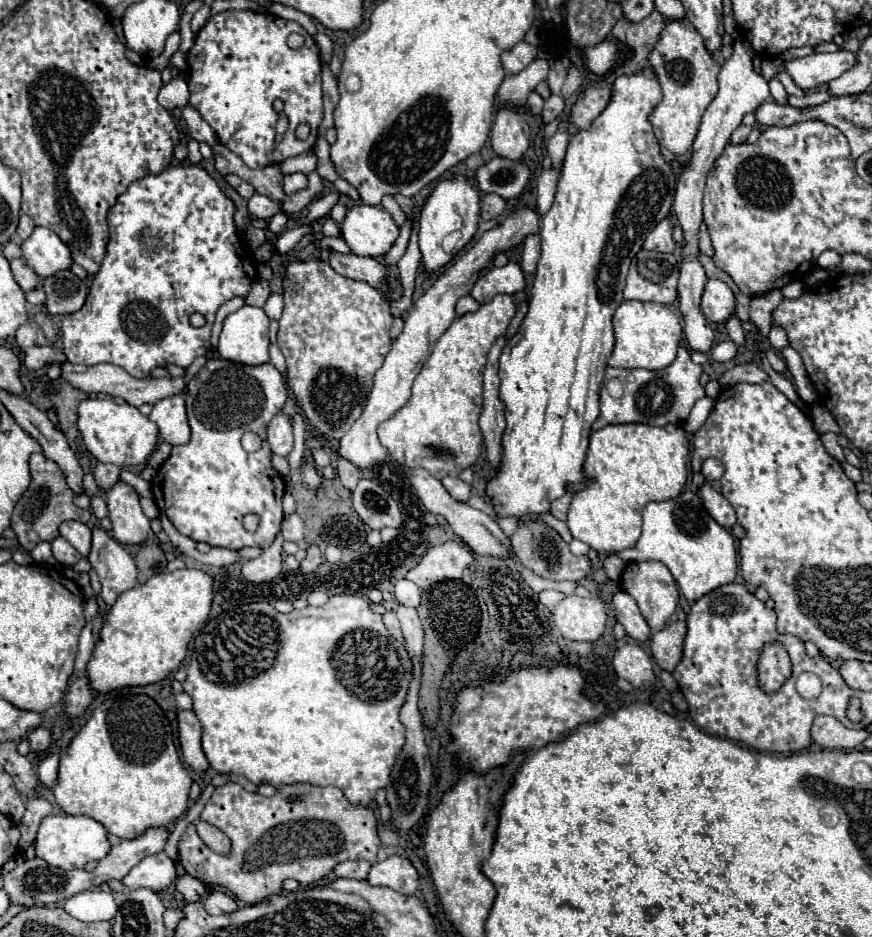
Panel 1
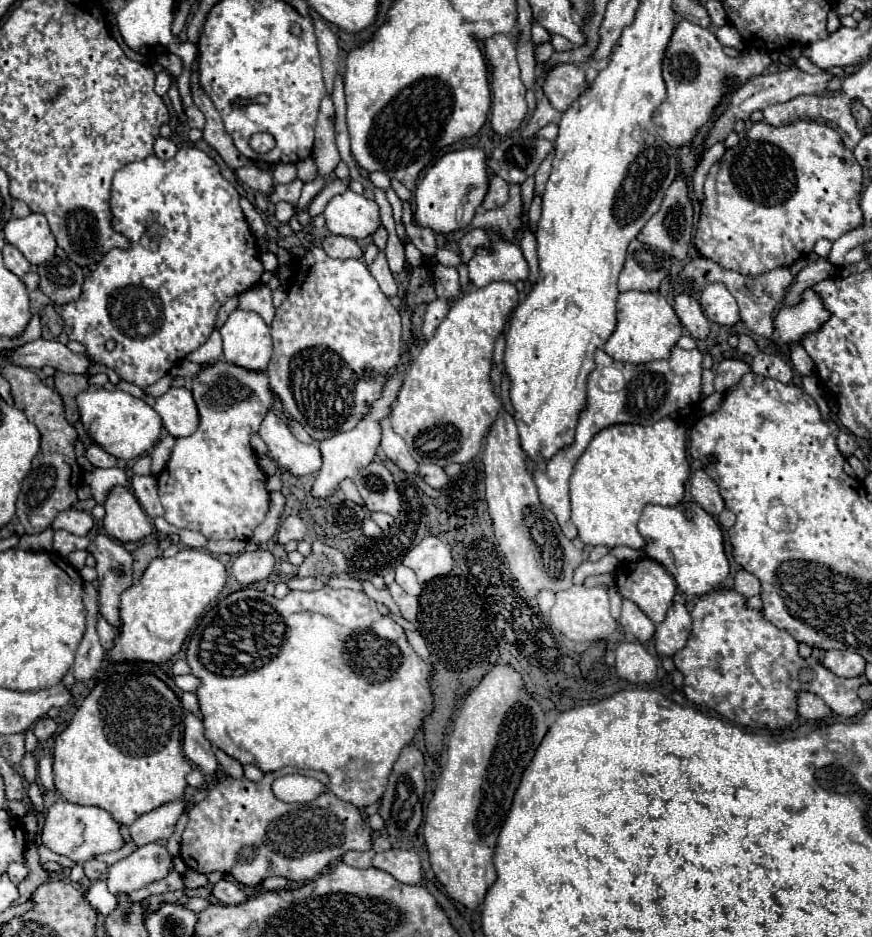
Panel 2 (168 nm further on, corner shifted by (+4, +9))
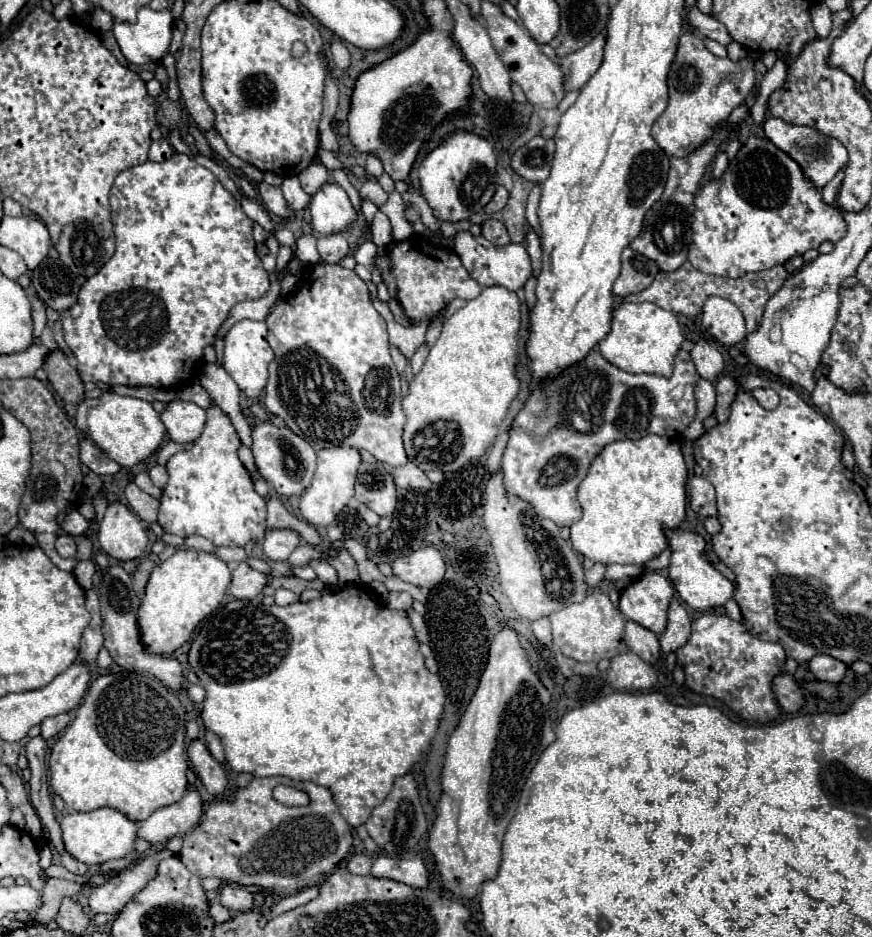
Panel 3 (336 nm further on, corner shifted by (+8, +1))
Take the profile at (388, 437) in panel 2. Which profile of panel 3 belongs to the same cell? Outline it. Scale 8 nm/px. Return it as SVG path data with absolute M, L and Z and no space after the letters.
M319 263L313 267L313 271L303 281L301 291L291 301L287 301L287 299L279 301L267 315L265 323L269 327L269 345L275 351L275 359L269 363L269 383L265 387L265 395L263 395L263 405L267 407L269 413L273 413L275 417L281 417L291 431L295 431L299 437L307 439L307 443L311 443L311 447L315 447L317 451L325 449L325 447L355 447L355 449L369 451L377 461L387 463L389 467L399 467L399 465L407 463L407 455L405 455L403 439L401 439L401 433L405 427L405 413L401 409L401 381L399 381L399 373L391 361L385 319L375 311L373 303L369 301L369 289L367 289L365 281L361 281L351 269L345 269L341 265Z

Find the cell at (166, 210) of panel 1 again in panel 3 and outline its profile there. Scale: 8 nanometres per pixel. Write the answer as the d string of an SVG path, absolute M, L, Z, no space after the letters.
M173 153L171 159L167 159L163 163L145 161L141 165L121 171L115 177L109 201L111 201L111 217L113 217L113 225L115 225L117 249L115 249L115 255L93 277L89 277L83 283L77 303L71 309L61 313L65 341L79 361L77 371L83 381L93 381L93 383L103 381L109 385L127 385L127 387L165 387L165 389L181 387L199 375L199 371L203 367L203 363L199 363L199 361L203 361L203 349L207 345L215 343L215 335L217 335L221 323L229 317L231 307L239 301L259 299L269 289L269 275L263 269L261 259L255 251L253 221L243 213L241 203L219 183L219 179L209 169L201 167L199 163L195 163L191 157L187 157L183 153Z

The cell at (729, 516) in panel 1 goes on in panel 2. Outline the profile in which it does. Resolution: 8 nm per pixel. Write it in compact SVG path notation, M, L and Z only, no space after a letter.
M703 469L695 471L691 477L691 495L713 517L717 517L725 509L725 501L719 493L717 483Z

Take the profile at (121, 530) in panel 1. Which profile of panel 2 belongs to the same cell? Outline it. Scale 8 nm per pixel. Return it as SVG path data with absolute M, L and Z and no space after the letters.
M113 487L103 507L107 511L103 527L111 537L121 543L139 541L153 531L149 515L141 509L137 497L127 487Z

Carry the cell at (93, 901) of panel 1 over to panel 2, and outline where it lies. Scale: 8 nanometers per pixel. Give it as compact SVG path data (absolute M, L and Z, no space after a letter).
M95 881L87 891L85 891L85 901L89 901L91 909L99 915L109 915L115 905L117 905L117 897L113 893L107 891L105 881Z

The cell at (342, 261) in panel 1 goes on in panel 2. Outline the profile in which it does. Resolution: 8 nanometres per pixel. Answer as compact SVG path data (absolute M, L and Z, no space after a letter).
M327 235L321 243L325 253L333 259L359 259L363 257L363 249L357 245L355 239L341 237L341 235Z

